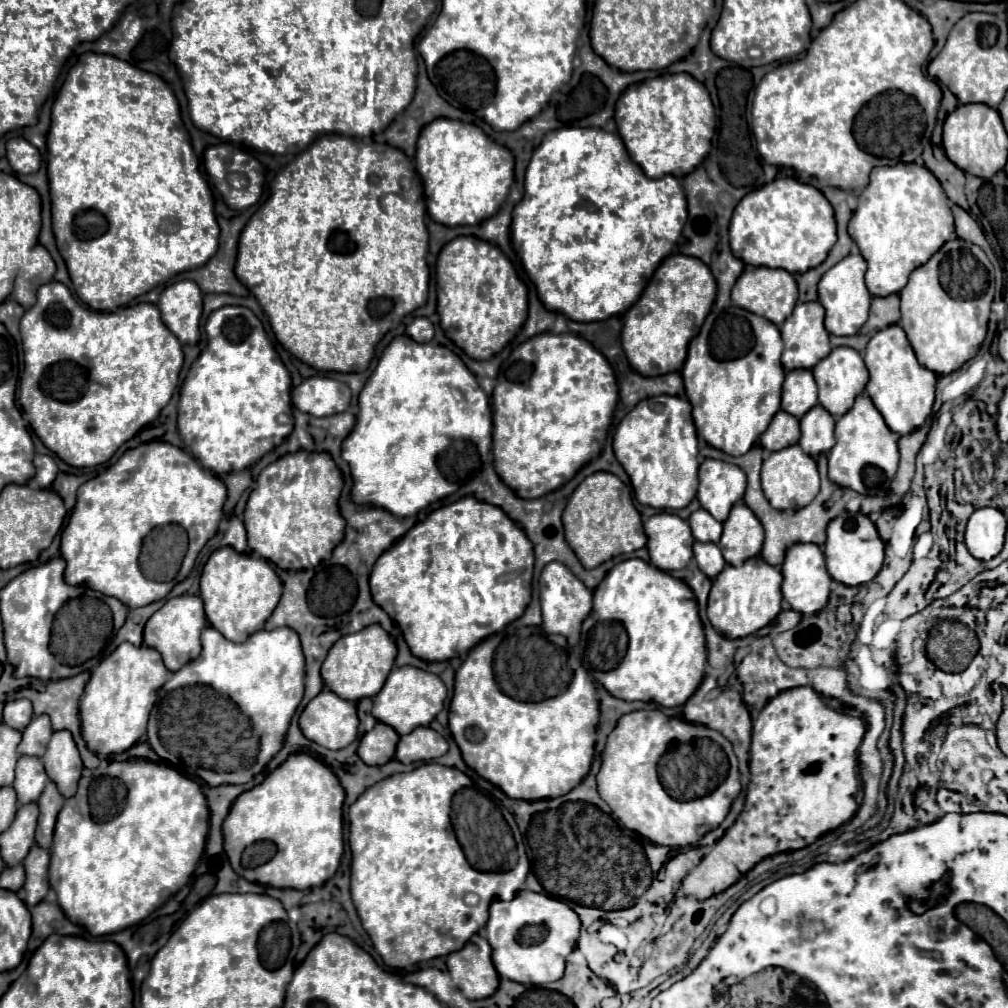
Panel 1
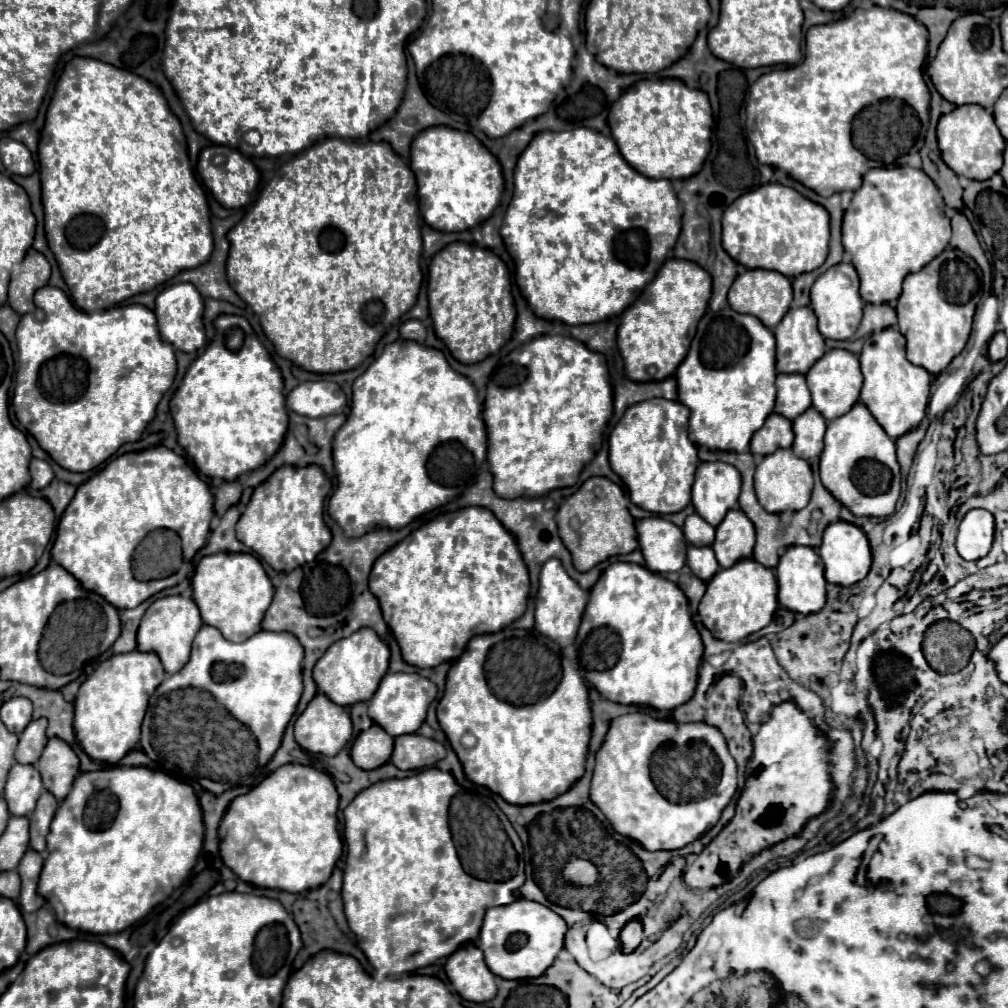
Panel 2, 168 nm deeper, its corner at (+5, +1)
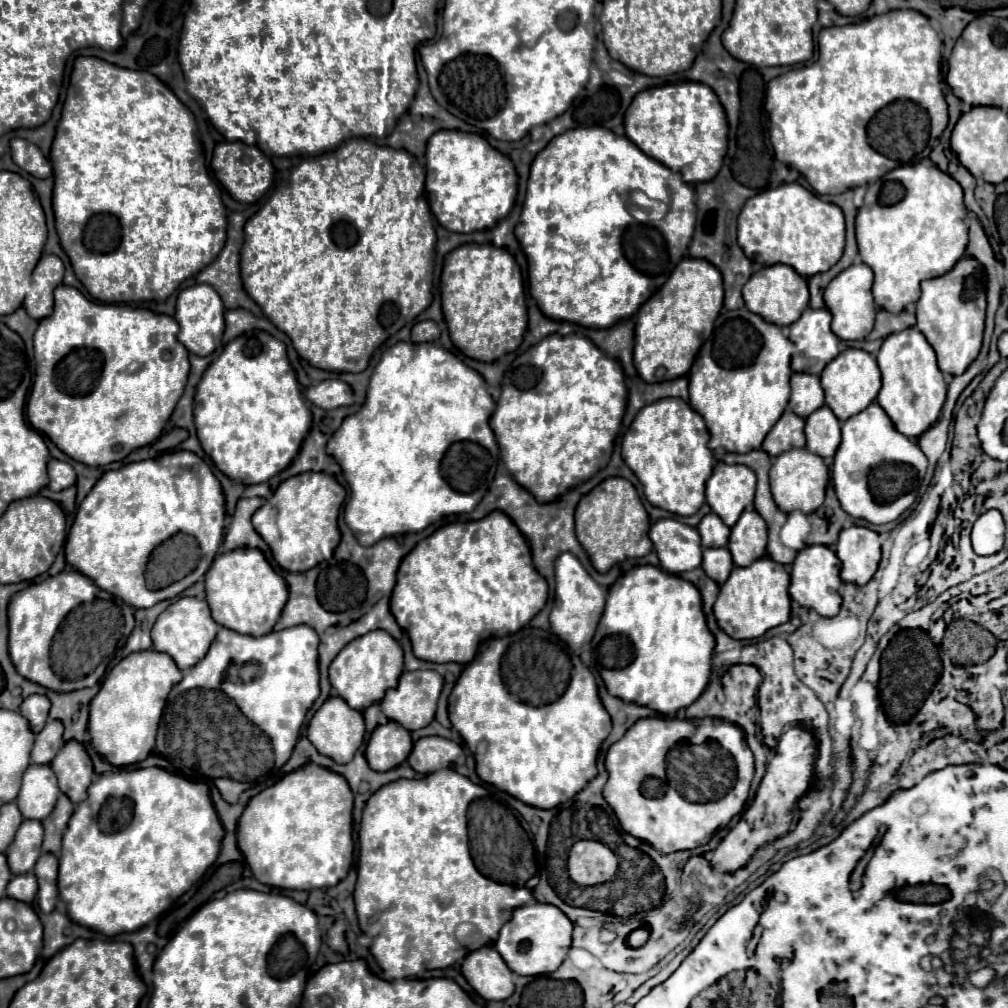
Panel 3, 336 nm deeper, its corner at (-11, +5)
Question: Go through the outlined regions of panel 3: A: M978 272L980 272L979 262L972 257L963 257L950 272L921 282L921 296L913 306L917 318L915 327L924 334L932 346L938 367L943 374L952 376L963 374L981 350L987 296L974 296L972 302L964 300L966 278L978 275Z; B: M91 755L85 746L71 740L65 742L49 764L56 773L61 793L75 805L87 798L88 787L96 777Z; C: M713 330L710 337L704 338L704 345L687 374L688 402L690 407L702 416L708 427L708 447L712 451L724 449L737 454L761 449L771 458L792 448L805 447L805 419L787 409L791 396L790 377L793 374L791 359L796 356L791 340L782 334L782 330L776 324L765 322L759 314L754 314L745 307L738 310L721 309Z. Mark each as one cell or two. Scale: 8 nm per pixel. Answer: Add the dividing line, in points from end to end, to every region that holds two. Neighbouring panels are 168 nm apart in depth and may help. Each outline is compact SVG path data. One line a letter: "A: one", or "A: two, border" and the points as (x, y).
A: one
B: one
C: two, border (787, 409), (767, 432), (761, 443), (761, 448)

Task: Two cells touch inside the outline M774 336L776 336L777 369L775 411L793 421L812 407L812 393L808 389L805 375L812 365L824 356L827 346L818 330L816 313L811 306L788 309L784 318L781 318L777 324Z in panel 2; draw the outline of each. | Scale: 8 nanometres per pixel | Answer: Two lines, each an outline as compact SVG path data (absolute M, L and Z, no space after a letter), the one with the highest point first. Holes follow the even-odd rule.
M811 306L788 309L784 318L781 318L777 324L774 336L776 336L777 373L806 375L812 365L822 358L827 351L825 339L818 330L816 313Z
M777 373L775 386L775 411L784 418L793 421L812 407L812 393L808 389L805 375Z

